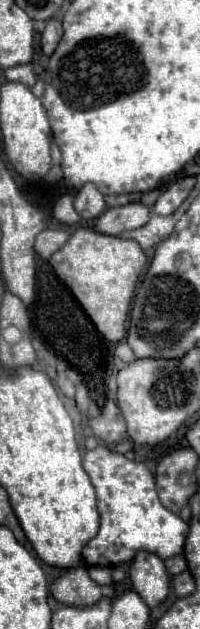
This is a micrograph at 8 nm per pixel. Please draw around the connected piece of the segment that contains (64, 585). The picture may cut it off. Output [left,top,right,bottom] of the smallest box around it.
[48,568,114,606]

